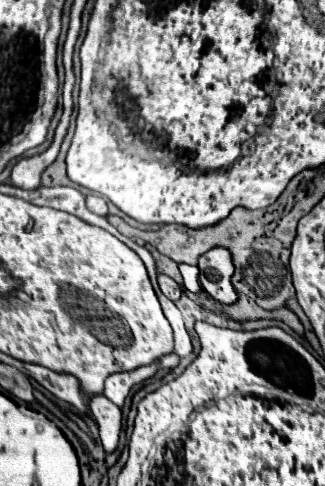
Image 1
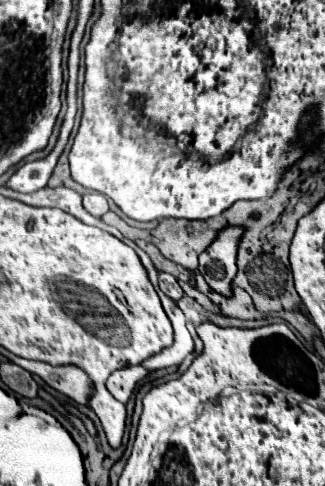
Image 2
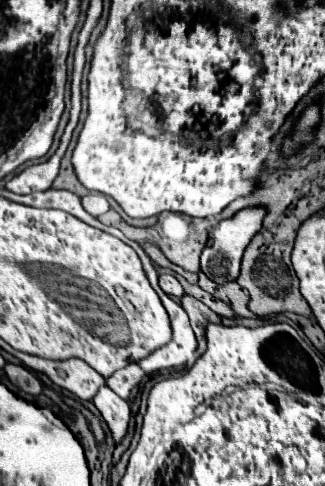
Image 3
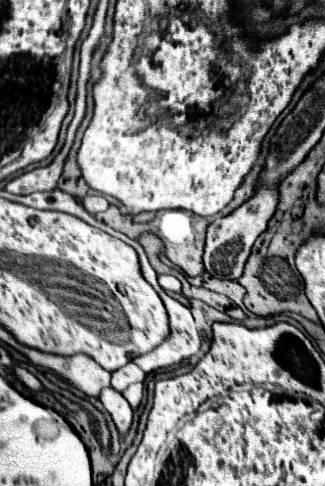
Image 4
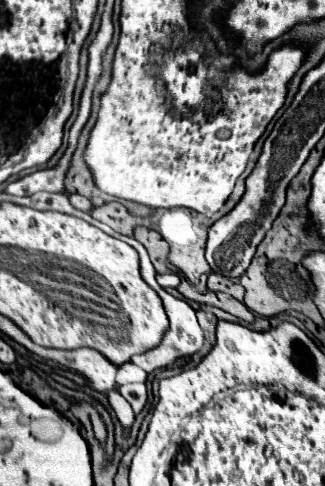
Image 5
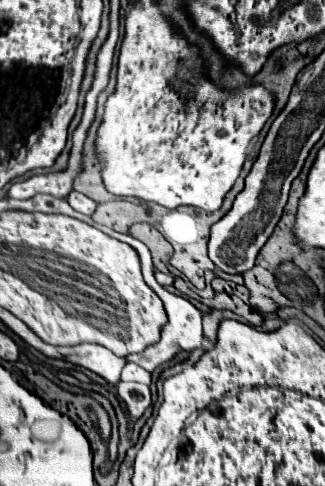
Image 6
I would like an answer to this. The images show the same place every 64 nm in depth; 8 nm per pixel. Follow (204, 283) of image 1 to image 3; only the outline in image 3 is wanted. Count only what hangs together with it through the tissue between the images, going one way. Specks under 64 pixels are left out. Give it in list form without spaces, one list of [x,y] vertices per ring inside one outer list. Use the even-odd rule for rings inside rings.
[[[244,208],[240,210],[234,218],[230,220],[222,220],[218,226],[214,226],[210,230],[210,238],[208,244],[200,256],[200,270],[216,284],[226,284],[238,278],[240,274],[240,260],[244,254],[244,248],[248,246],[248,240],[252,240],[252,236],[262,228],[262,220],[264,220],[266,210],[264,208]]]

